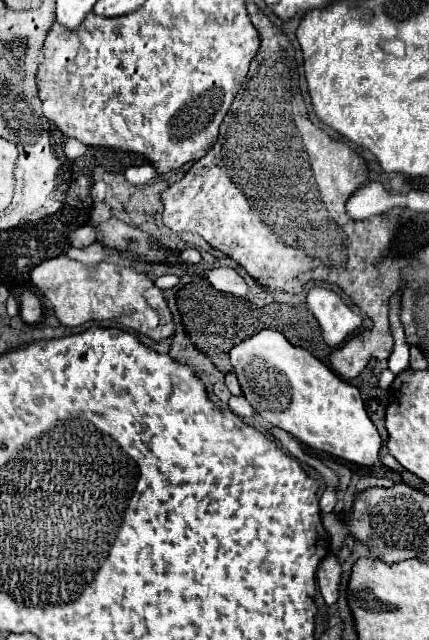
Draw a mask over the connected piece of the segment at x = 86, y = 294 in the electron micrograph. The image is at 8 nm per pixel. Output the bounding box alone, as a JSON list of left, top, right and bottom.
[31,255,173,341]

